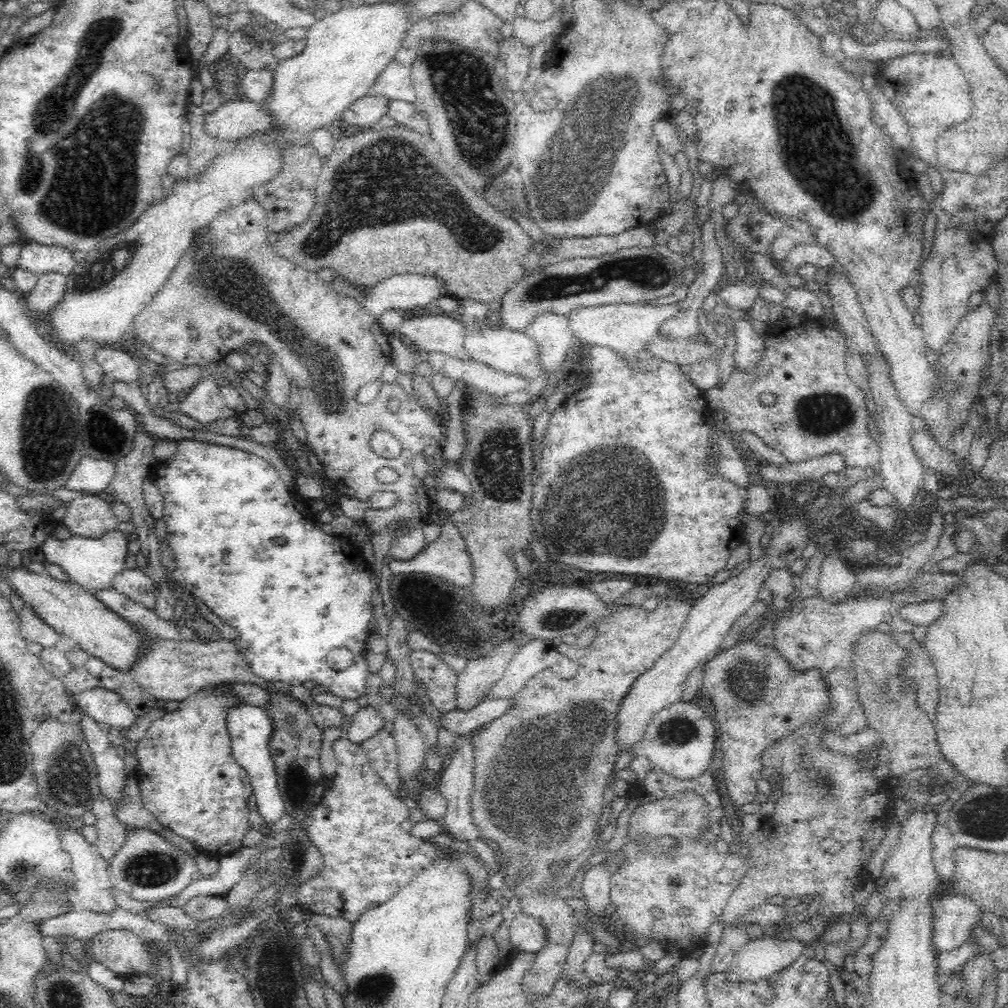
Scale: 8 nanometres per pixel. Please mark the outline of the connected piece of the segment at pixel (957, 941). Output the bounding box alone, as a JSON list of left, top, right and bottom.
[930,894,983,953]

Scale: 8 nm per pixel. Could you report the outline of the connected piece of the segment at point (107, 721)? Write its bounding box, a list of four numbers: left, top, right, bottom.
[74,687,137,730]

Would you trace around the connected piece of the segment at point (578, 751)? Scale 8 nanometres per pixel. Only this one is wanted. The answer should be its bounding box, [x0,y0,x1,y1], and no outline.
[470,591,692,1001]

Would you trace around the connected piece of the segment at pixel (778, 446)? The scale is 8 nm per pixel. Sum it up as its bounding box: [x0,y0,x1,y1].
[703,313,880,474]

